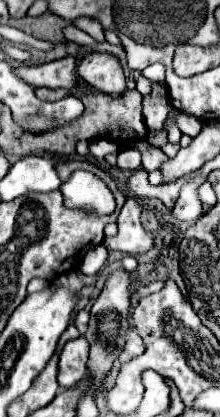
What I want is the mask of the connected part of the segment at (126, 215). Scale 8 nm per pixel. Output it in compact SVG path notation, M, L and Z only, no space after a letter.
M127 200L117 220L119 234L115 238L107 238L105 246L127 254L143 254L155 248L157 236L153 232L147 232L141 224L143 210L147 210L147 204L143 200Z

